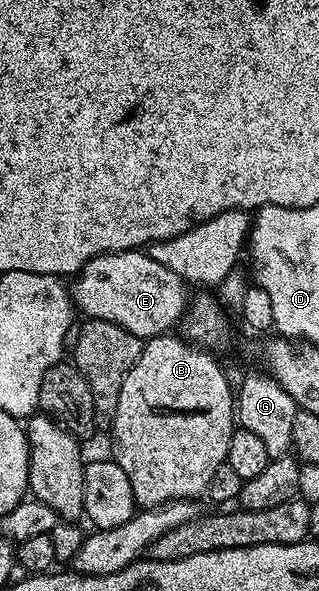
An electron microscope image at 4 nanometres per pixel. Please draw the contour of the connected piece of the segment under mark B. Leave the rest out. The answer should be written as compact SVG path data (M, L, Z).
M175 335L153 337L144 344L137 363L133 363L129 375L125 375L125 383L121 383L121 399L117 399L117 411L113 418L113 424L115 424L113 459L119 464L121 471L125 471L125 475L129 475L129 485L133 487L135 502L141 507L158 507L165 504L166 501L186 501L206 494L209 479L213 479L213 471L217 471L217 467L221 467L227 460L229 439L237 428L237 397L226 381L224 366L219 365L218 359L215 358L218 356L198 345L191 344L182 336L179 336L180 338L171 336Z

